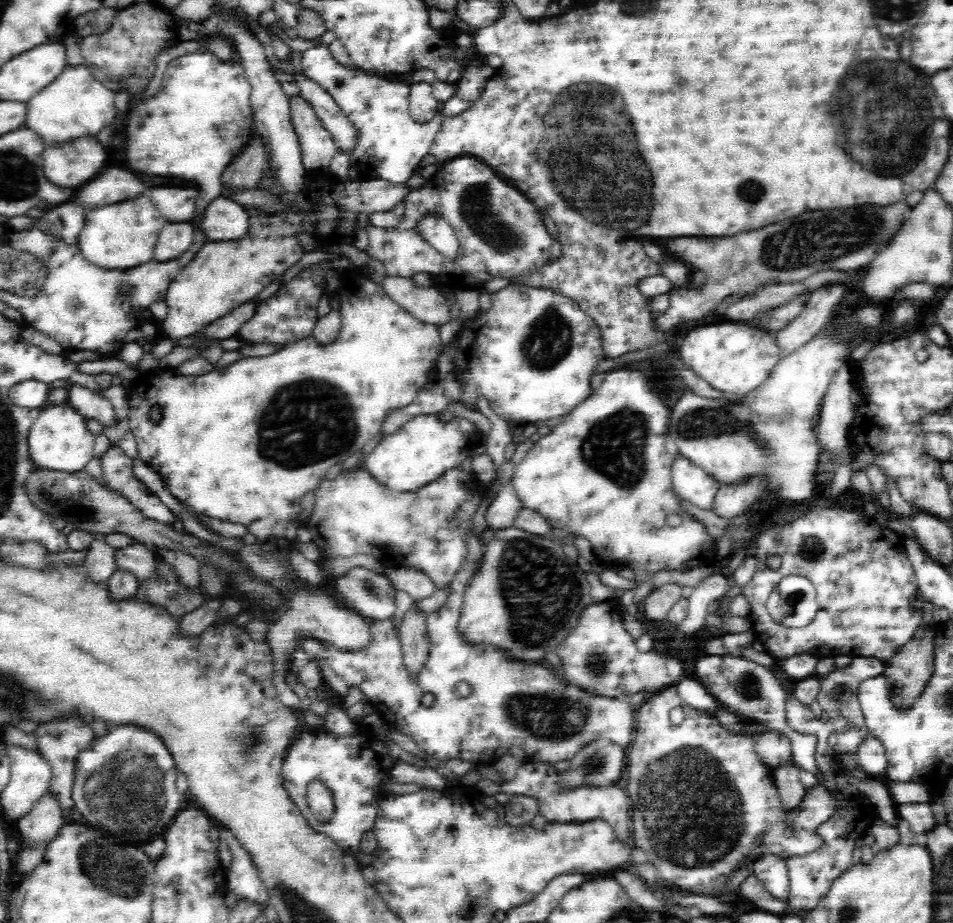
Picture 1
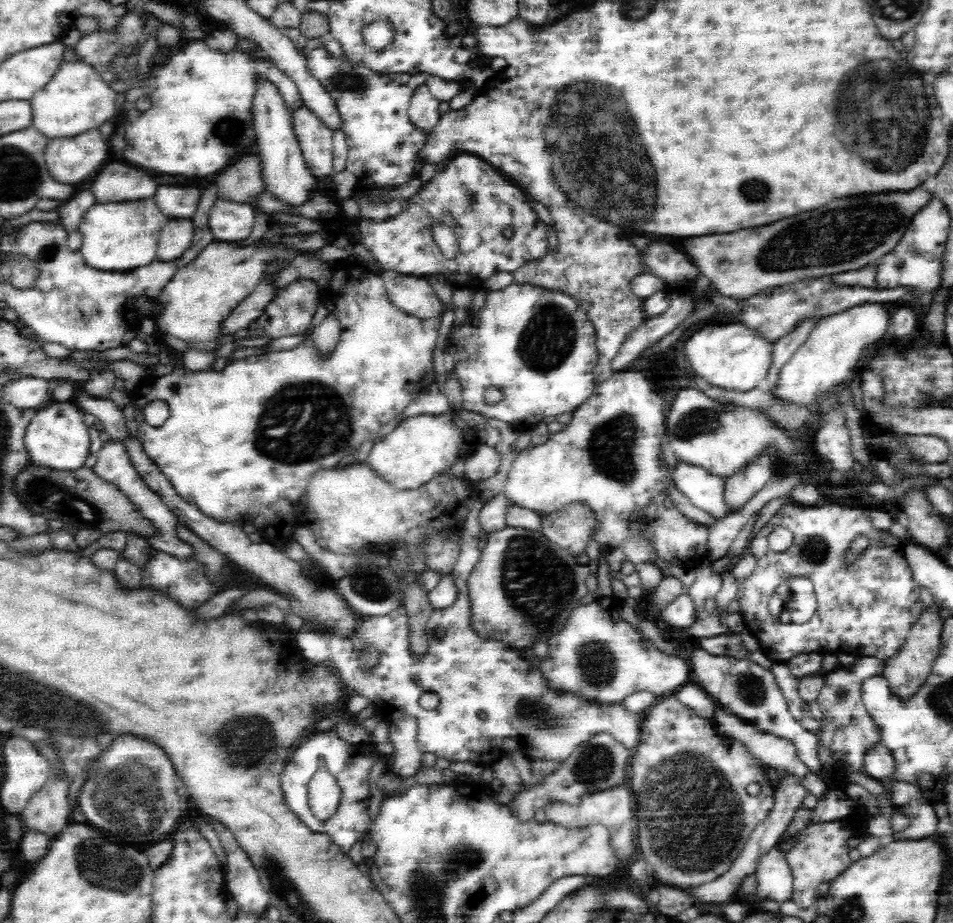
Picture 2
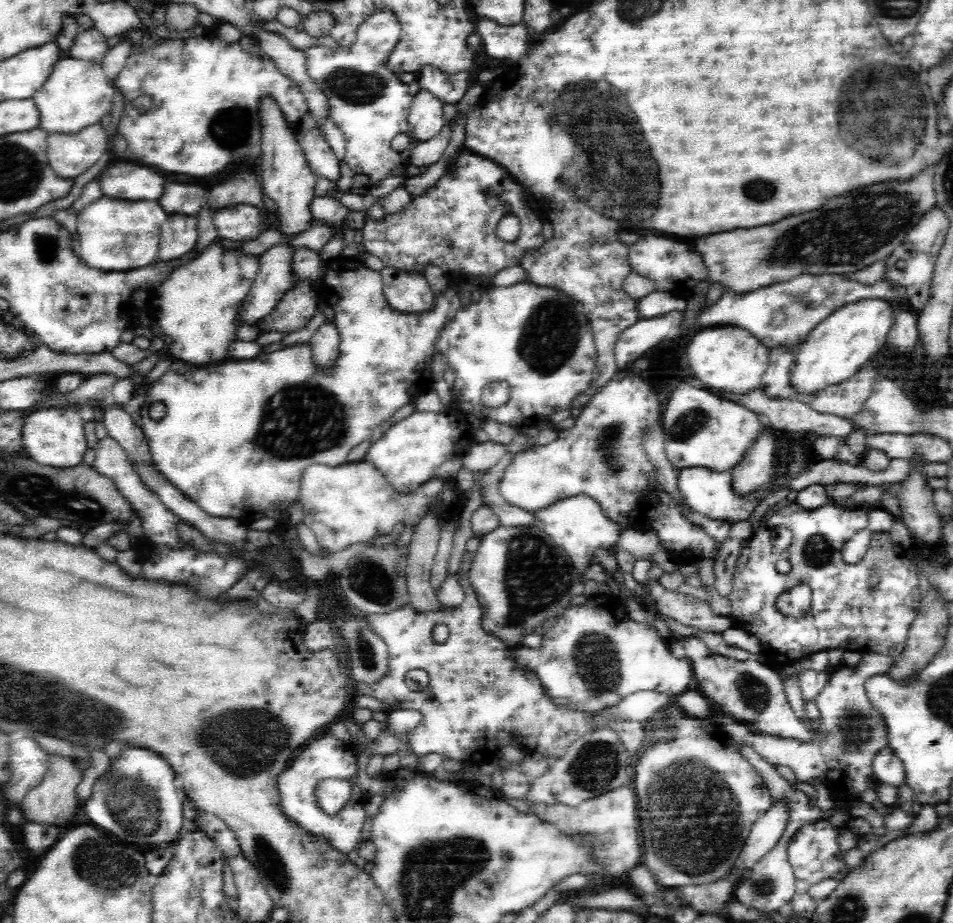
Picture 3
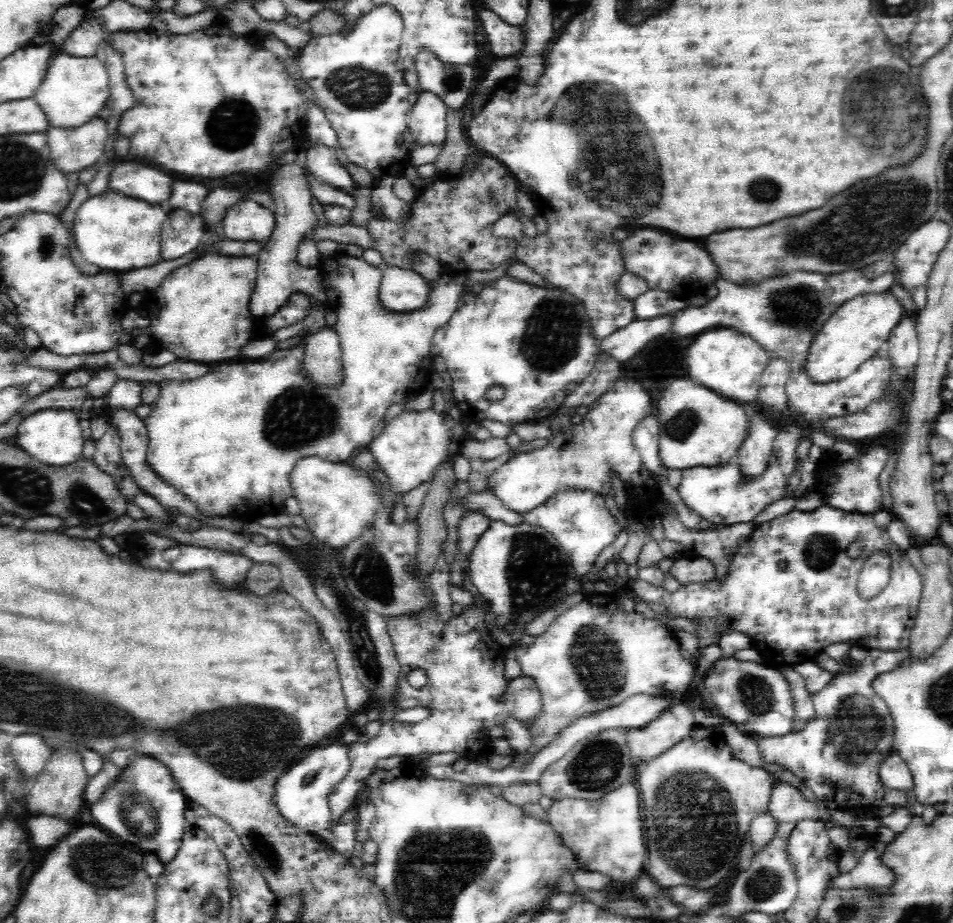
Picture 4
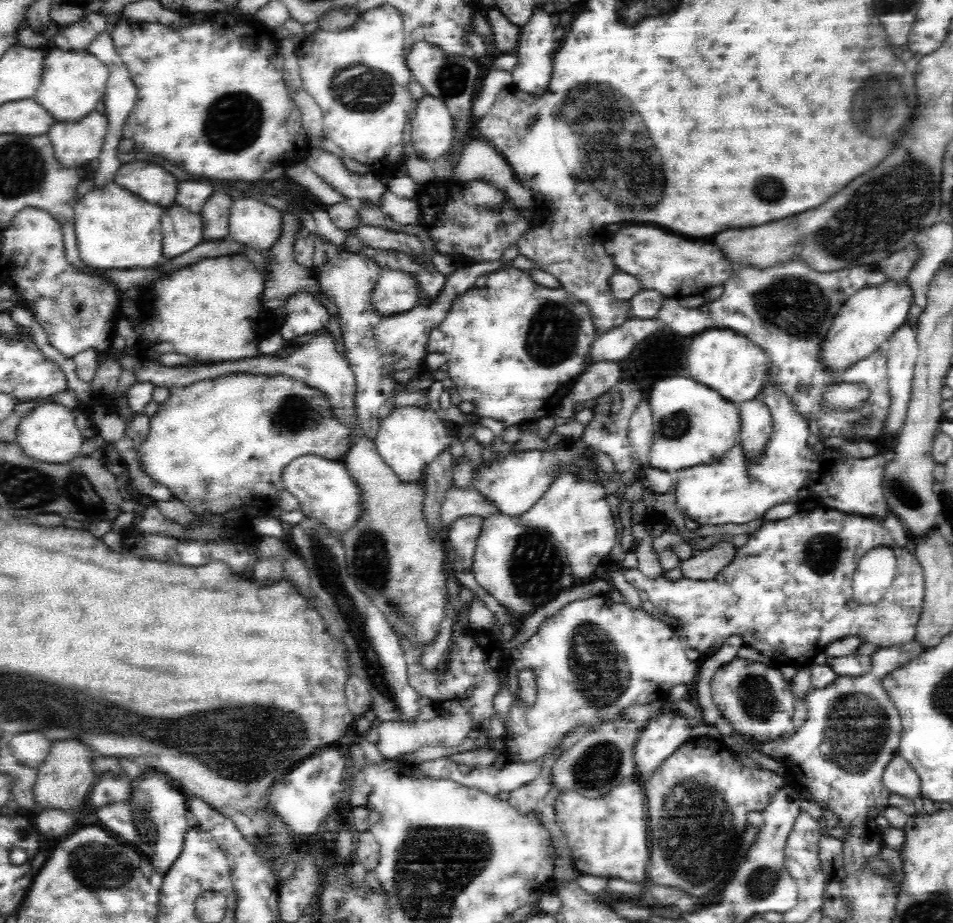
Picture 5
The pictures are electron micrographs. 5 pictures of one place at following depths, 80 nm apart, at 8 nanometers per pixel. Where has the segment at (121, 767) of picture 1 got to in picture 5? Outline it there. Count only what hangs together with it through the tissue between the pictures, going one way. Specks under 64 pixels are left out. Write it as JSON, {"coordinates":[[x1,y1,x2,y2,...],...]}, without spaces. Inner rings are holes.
{"coordinates":[[148,769,143,774,130,780,130,798,120,802,108,802,96,810,100,824,106,830,116,834,122,842,130,843,148,856,155,872,162,875,172,867,183,848,185,834,189,829,186,821,186,797,182,792,172,792,171,780,158,769]]}

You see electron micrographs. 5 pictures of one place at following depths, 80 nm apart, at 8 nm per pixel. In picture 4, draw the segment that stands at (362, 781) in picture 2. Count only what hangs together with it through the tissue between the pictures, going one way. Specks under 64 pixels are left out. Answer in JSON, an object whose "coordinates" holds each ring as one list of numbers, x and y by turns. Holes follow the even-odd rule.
{"coordinates":[[326,741,301,755,293,766,275,784,274,800,281,815,291,826,318,837,338,854,351,859,359,826,358,804,353,803,338,820,332,819,329,809,329,794,342,779,345,779,352,764,347,754,346,743]]}

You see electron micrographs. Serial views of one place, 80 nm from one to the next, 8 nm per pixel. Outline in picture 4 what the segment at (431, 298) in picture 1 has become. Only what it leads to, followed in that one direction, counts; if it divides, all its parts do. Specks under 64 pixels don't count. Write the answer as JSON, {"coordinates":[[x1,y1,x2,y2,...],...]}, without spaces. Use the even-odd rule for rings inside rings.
{"coordinates":[[383,266,379,303,388,311,412,314,428,303,432,286,413,269]]}

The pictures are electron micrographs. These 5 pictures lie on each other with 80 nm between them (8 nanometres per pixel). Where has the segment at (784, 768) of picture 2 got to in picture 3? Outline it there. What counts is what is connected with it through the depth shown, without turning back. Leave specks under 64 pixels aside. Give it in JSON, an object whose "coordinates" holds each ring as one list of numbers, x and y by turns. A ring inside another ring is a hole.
{"coordinates":[[867,653,862,655,861,660,853,667,847,667,841,665,834,671,829,672,829,678,823,689,819,692,818,696,814,698,816,705,820,708,820,730,818,734,814,732,814,738,811,738,810,744,800,744,798,739,786,740,778,737,771,737,770,735,753,733,749,728,746,728,744,724,734,724,734,720,726,720,726,716,722,716,720,712,714,714,714,722,720,726,722,724,722,730,736,741,738,745,746,745,752,747,754,752,758,753,766,762,769,762,771,766,787,766,794,771,796,775,797,783,812,783,821,782,833,797,839,800,845,800,845,802,854,801,854,794,860,794,862,790,870,788,870,782,872,782,873,766,872,760,874,754,887,746,888,737,886,737,885,721,882,720,881,714,878,709,871,705,871,702,867,699,864,687,865,681,871,677,877,675,885,675,889,672,891,665,895,662,894,657,888,655,881,655,878,653]]}

